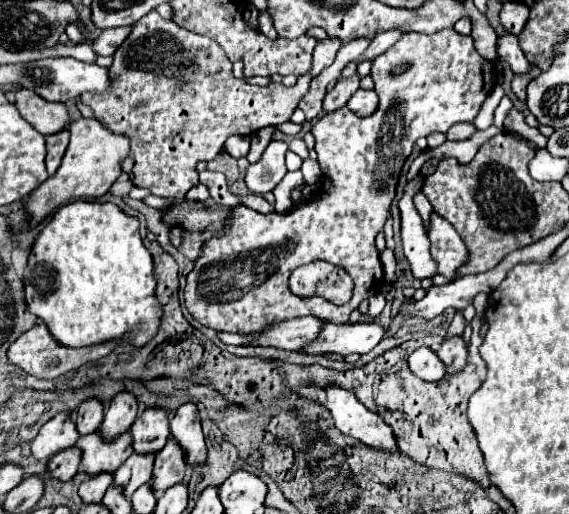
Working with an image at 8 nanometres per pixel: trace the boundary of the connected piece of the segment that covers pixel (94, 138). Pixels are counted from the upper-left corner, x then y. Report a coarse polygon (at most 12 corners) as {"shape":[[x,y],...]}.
{"shape":[[72,122],[58,172],[24,202],[38,226],[70,200],[104,196],[130,140]]}

